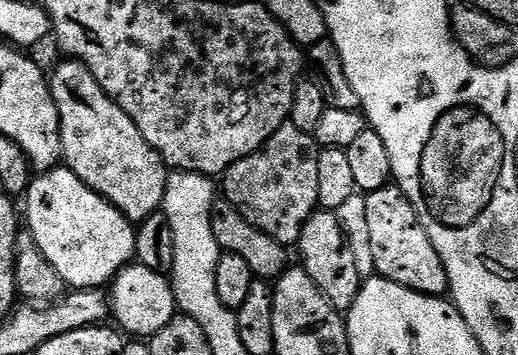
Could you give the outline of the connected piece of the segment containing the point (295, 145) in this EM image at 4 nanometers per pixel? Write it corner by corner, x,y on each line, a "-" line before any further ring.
285,123
270,135
264,148
238,159
222,175
223,200
233,205
258,231
270,235
279,245
292,247
299,242
306,223
317,212
318,155
316,138

